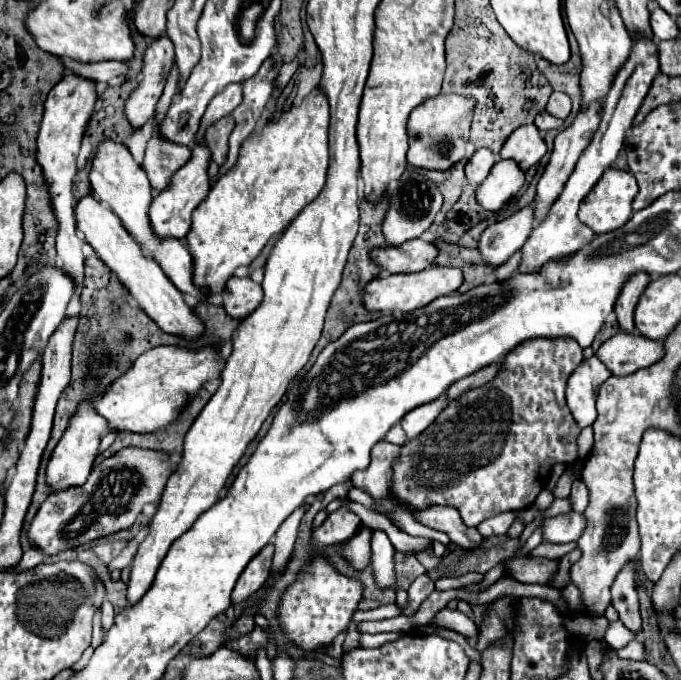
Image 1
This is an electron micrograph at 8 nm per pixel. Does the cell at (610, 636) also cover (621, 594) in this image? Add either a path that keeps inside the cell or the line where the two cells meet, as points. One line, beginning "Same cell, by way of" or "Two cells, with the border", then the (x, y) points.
Two cells, with the border (620, 619), (620, 622), (624, 624), (624, 626), (627, 628), (627, 631), (634, 633), (637, 637)

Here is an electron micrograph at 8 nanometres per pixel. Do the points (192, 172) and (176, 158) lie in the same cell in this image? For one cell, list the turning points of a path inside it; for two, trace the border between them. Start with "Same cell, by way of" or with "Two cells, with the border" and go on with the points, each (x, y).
Two cells, with the border (158, 192), (167, 185), (174, 172), (180, 170), (182, 166), (185, 166), (193, 158), (191, 147)

